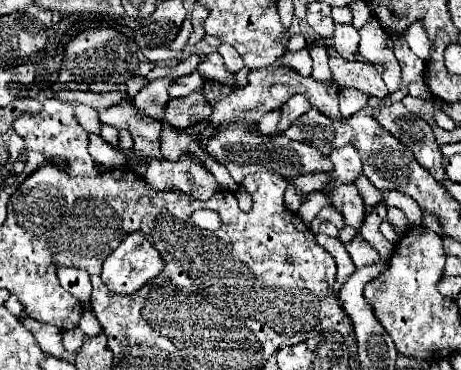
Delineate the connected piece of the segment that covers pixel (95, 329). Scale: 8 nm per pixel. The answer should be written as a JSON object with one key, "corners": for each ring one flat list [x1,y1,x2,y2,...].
{"corners":[[87,309,82,314,78,327,83,331,86,339,99,335,103,329,101,329,101,323,97,321,97,317,91,313,91,309]]}

